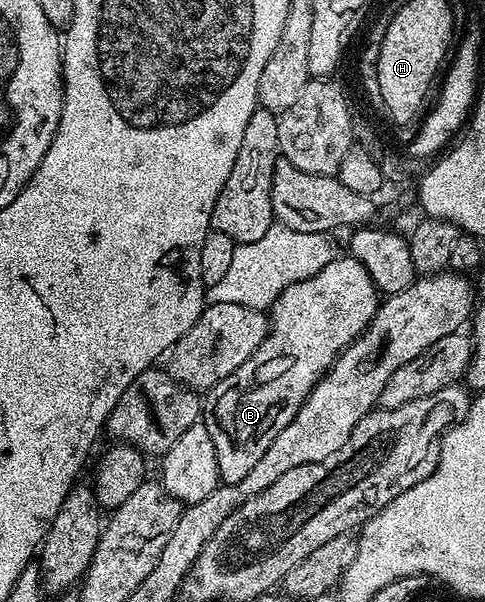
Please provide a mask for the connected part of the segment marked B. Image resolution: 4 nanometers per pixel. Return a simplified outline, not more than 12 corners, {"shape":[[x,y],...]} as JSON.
{"shape":[[358,259],[286,287],[258,351],[207,390],[242,483],[382,300]]}

